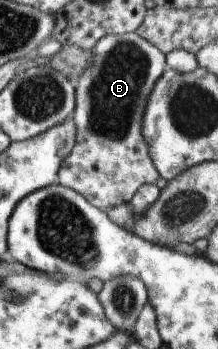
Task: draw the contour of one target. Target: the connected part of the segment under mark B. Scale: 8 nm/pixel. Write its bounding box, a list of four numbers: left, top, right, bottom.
[57,31,166,210]

